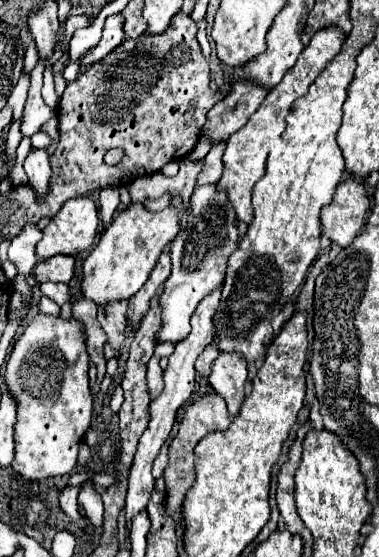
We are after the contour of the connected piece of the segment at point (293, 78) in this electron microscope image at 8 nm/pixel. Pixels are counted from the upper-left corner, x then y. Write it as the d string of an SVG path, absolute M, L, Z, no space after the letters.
M327 26L327 28L321 28L321 32L315 32L309 46L299 54L295 66L291 70L287 70L283 80L269 90L267 98L261 102L261 106L251 116L251 120L227 140L227 148L225 148L225 154L223 154L223 176L217 184L217 188L227 192L231 204L235 206L237 218L241 222L251 224L251 220L253 220L251 218L253 216L253 212L251 212L251 190L257 184L257 180L265 174L269 140L273 140L275 136L279 136L285 130L285 116L289 114L289 108L293 106L293 102L299 96L303 96L307 92L307 88L313 84L313 80L319 76L319 72L325 68L325 64L329 64L329 60L333 60L333 56L341 50L343 42L345 42L345 34L343 34L341 28Z

